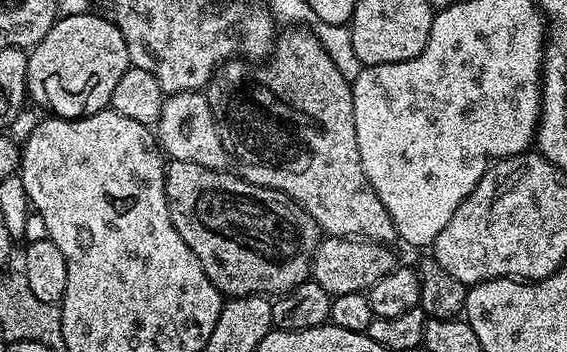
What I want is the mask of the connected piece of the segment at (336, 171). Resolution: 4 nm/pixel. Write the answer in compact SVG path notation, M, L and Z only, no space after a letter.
M290 26L287 27L285 31L286 33L284 33L283 36L281 33L281 35L275 39L274 51L265 62L257 64L241 58L227 60L226 63L215 72L214 77L210 79L209 84L207 84L204 89L208 106L212 110L215 120L218 121L220 142L224 146L227 157L229 157L233 163L235 160L235 162L242 167L242 169L240 169L240 175L243 180L252 182L256 186L271 188L272 190L283 192L291 196L291 198L318 223L319 229L321 229L326 236L348 236L351 238L372 240L374 243L383 246L393 245L393 243L398 240L398 231L392 222L392 218L388 214L388 210L384 206L384 202L380 202L376 190L368 182L368 178L364 174L364 166L360 162L360 146L356 142L354 89L351 81L346 80L344 74L340 74L340 70L336 70L336 62L332 62L328 50L324 50L324 46L319 42L317 35L315 35L309 27Z

